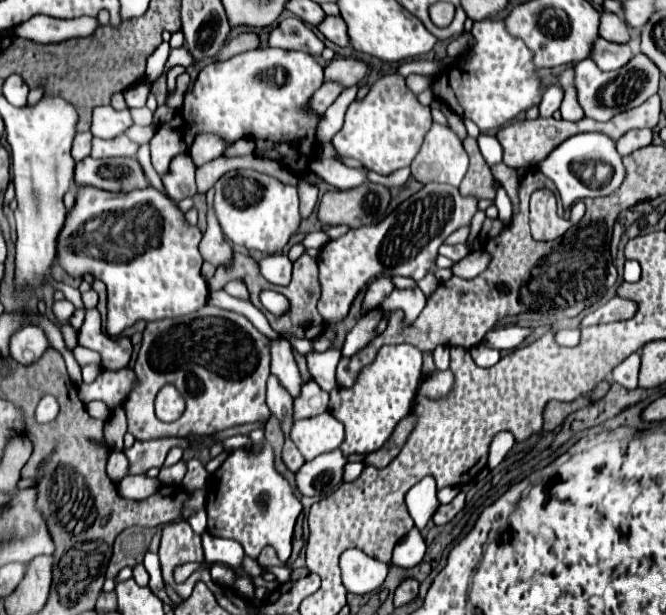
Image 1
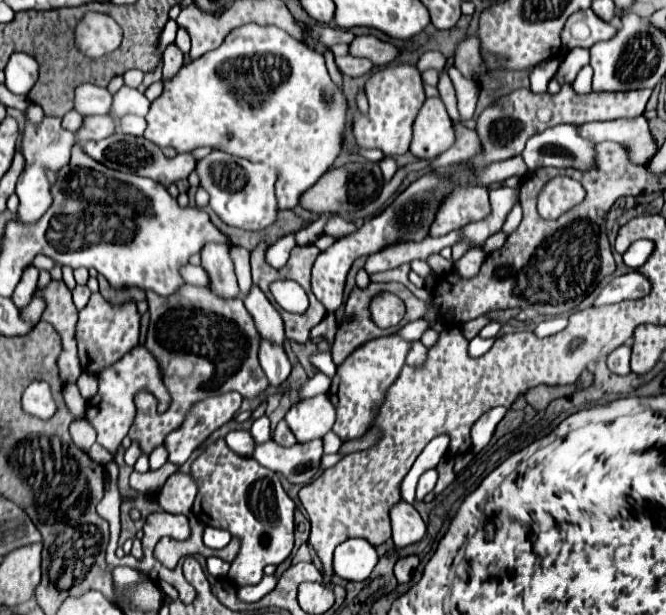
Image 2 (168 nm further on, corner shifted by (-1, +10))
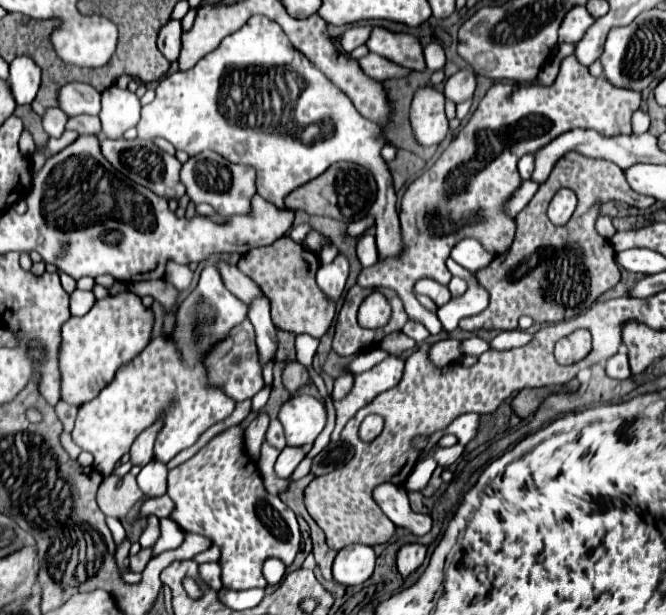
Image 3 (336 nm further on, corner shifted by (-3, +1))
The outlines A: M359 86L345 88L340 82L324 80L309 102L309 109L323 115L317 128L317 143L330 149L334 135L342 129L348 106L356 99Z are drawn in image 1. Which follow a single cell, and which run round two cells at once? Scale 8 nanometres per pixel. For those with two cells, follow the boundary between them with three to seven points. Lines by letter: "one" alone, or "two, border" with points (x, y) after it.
A: two, border (344, 87), (333, 101), (323, 114)

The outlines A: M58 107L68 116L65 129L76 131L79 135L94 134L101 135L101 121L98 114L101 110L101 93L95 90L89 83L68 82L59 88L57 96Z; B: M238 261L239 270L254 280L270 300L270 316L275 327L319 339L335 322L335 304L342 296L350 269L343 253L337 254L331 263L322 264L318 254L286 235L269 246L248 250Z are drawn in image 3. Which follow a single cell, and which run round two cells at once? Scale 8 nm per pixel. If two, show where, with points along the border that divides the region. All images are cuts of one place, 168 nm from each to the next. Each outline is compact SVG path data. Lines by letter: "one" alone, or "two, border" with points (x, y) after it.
A: two, border (97, 115), (81, 113), (68, 117)
B: two, border (320, 263), (315, 272), (316, 284), (331, 300), (335, 301)

